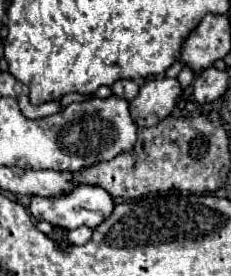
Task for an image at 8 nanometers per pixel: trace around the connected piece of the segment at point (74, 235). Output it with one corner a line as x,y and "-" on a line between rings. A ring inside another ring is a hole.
78,227
78,229
68,231
68,239
74,245
84,245
90,239
90,235
92,235
92,229
90,227

